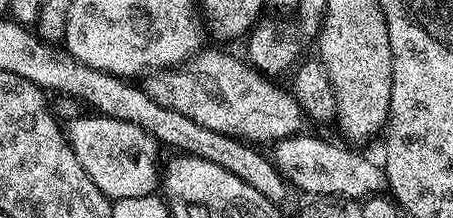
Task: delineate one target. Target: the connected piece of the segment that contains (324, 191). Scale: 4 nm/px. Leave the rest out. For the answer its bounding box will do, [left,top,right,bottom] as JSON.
[272,133,387,201]

